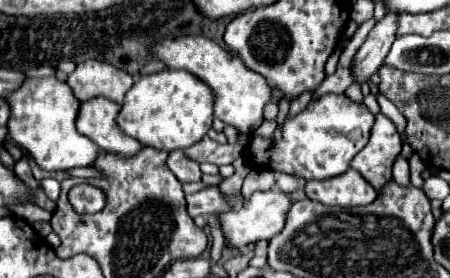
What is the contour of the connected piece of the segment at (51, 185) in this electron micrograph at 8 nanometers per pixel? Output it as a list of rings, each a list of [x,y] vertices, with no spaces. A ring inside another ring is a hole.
[[[44,178],[42,182],[40,182],[40,186],[44,188],[44,192],[50,196],[50,200],[58,200],[58,196],[60,196],[60,182],[58,180],[54,180],[54,178]]]

